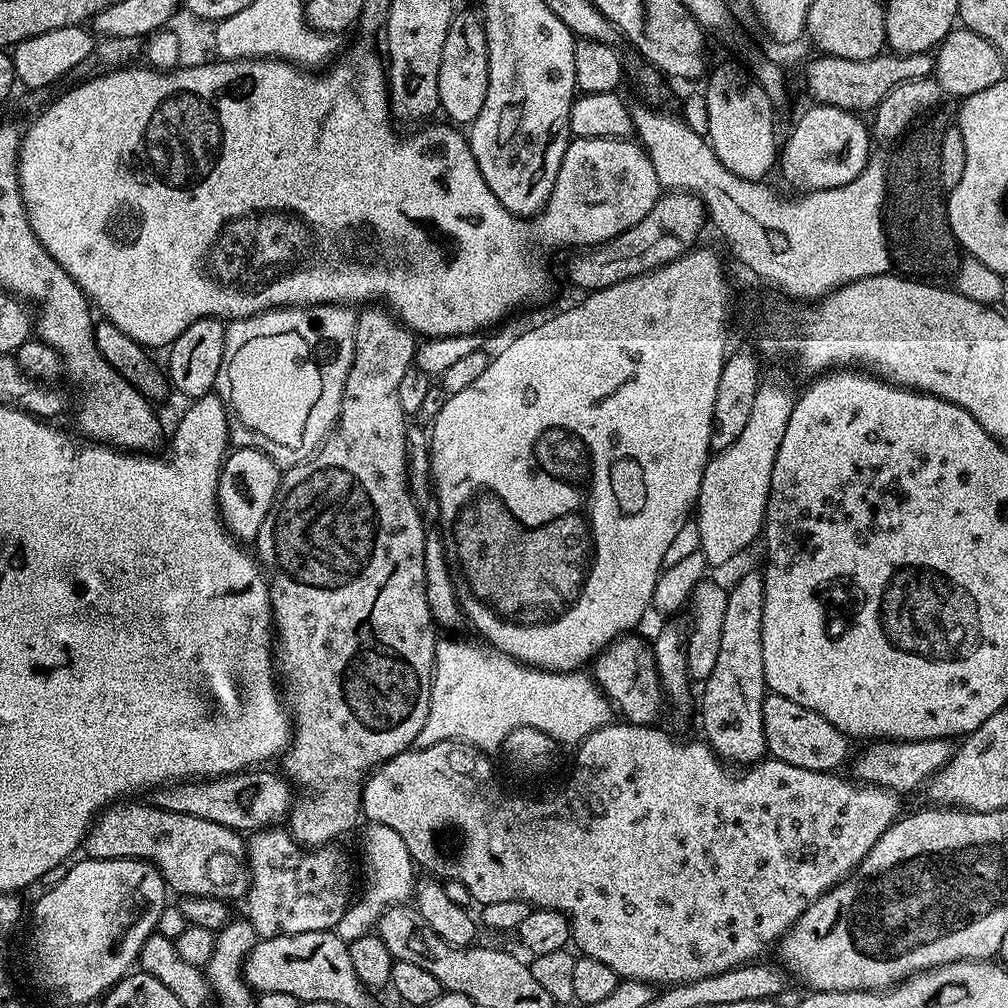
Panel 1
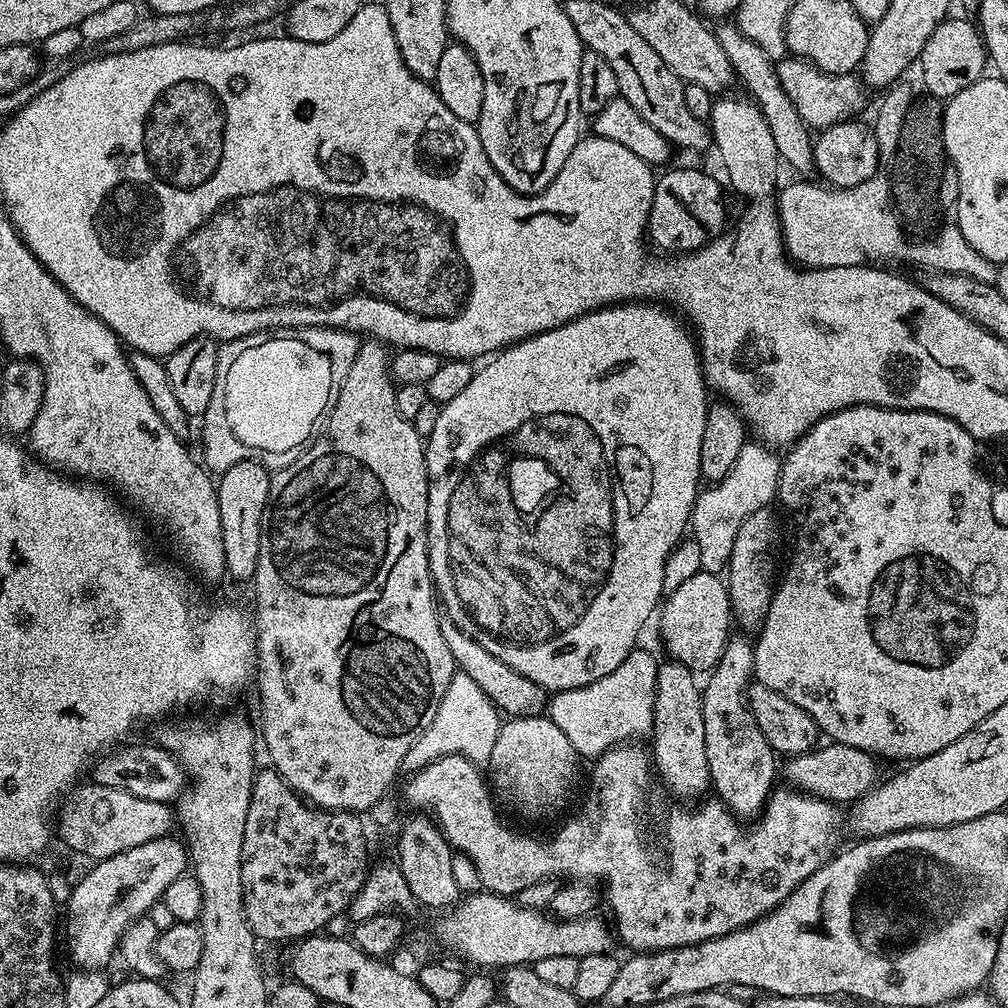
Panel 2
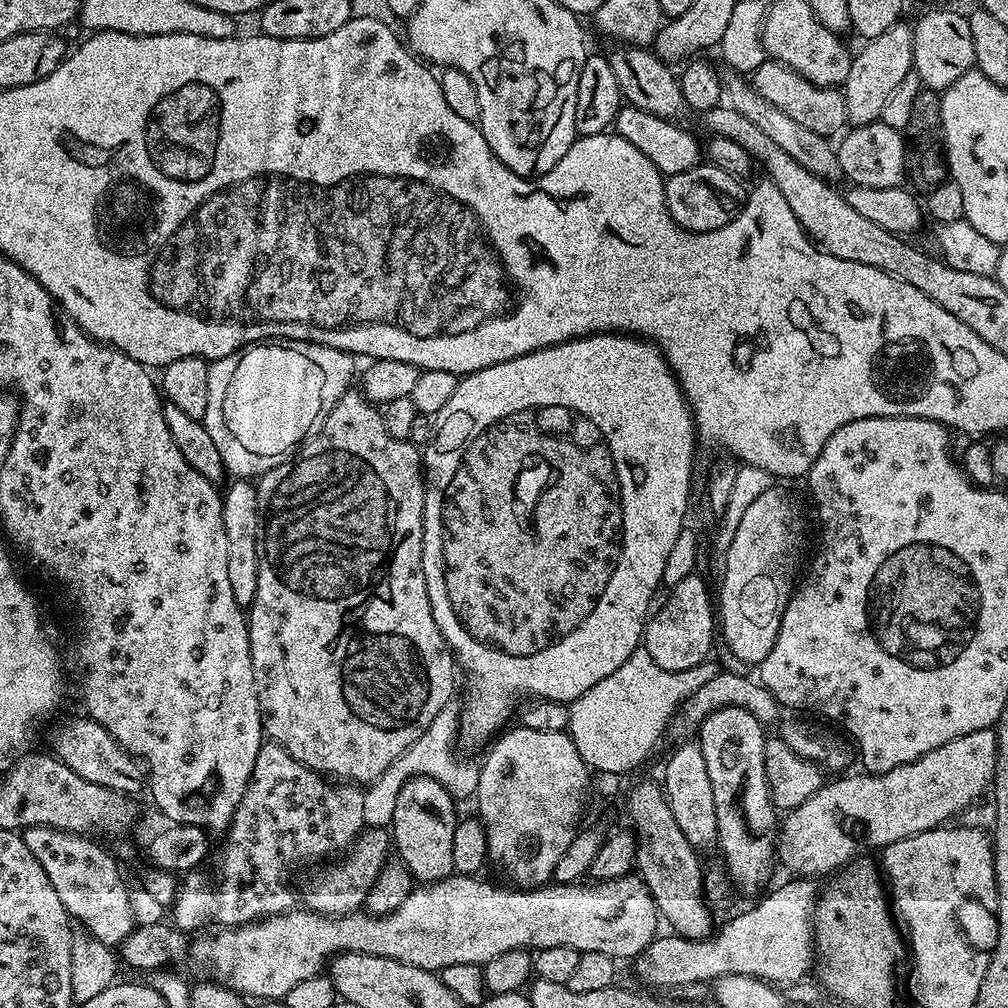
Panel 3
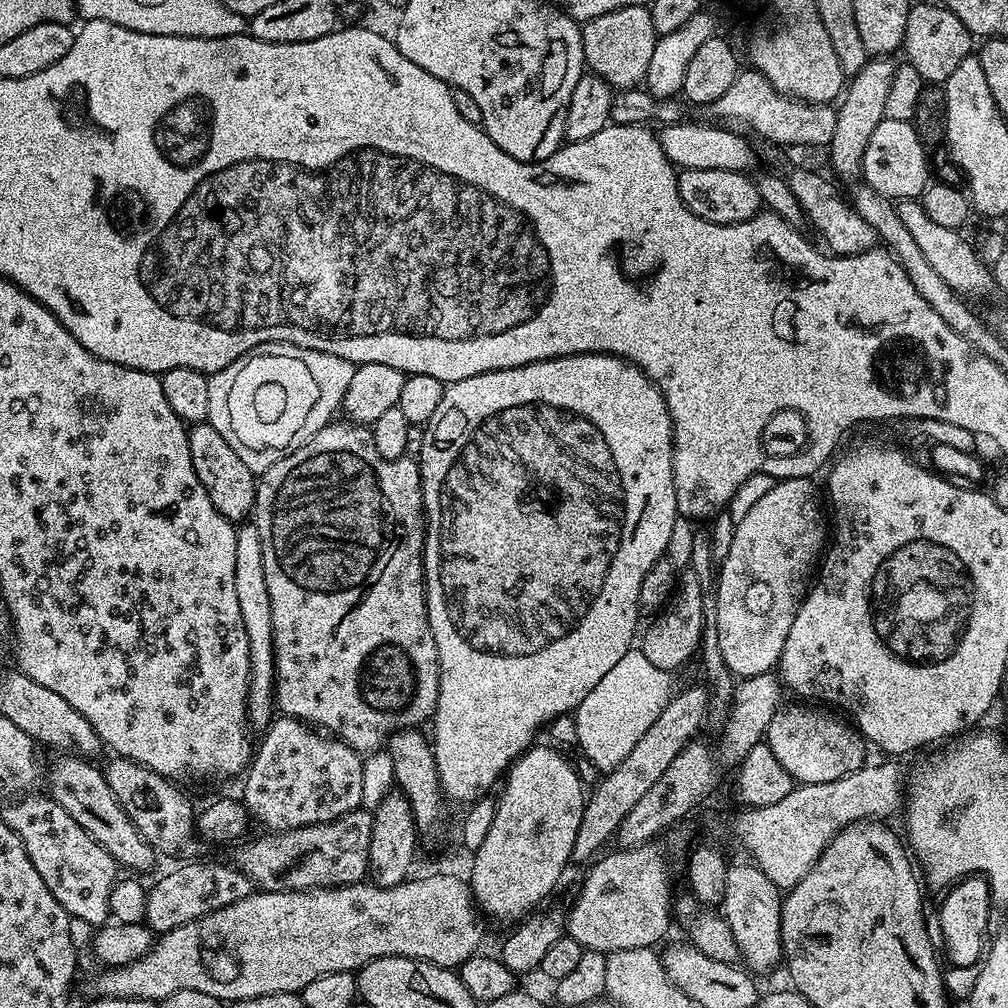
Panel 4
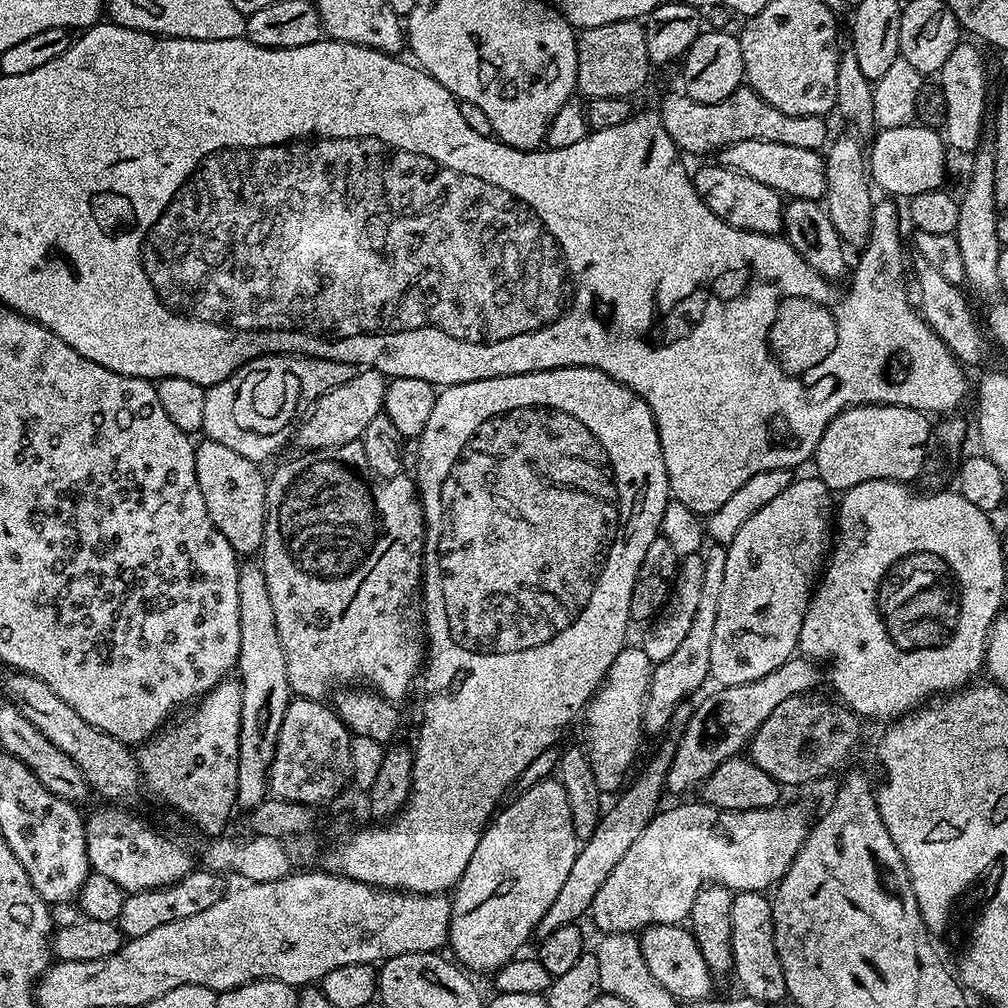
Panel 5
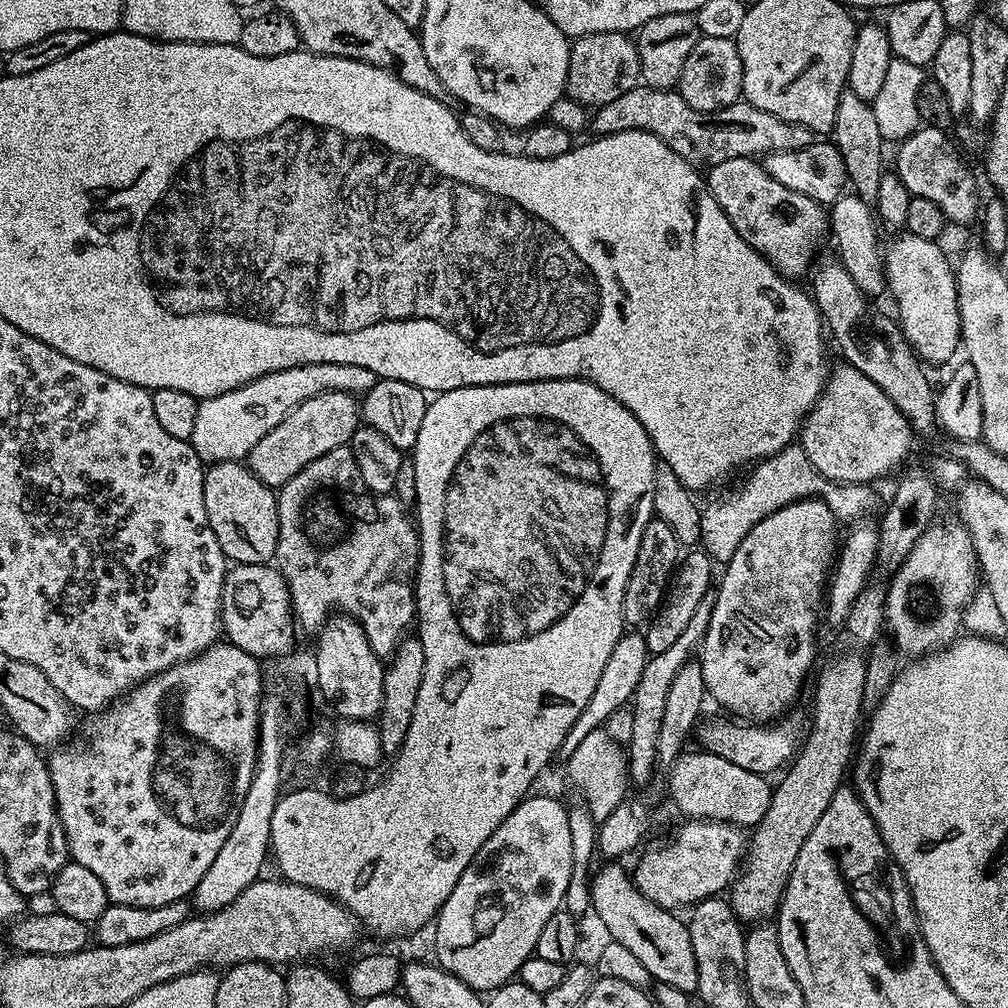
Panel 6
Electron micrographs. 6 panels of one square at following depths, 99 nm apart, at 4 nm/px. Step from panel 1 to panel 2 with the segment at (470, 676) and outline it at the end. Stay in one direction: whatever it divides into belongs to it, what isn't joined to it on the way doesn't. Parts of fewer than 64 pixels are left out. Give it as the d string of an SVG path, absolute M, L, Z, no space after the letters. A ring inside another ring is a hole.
M637 646L626 662L618 670L610 670L606 678L598 678L590 686L555 693L547 701L546 715L570 738L570 746L582 758L595 758L618 744L639 741L639 736L647 737L653 731L657 667L658 660L643 646ZM457 670L446 686L446 694L442 694L442 702L438 702L438 714L434 714L434 722L418 734L414 746L406 750L403 771L411 774L424 768L440 756L465 756L471 764L487 765L490 754L494 750L494 742L498 738L498 730L502 723L501 713L478 690L478 686L466 674Z

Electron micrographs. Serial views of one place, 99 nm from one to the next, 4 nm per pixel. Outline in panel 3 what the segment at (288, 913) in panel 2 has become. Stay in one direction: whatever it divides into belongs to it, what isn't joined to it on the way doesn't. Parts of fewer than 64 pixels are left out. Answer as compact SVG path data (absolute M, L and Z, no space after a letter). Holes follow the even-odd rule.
M261 743L258 758L254 758L254 770L250 774L246 794L242 794L242 802L238 802L238 810L234 810L232 823L223 837L224 845L216 856L216 873L193 870L180 880L176 901L170 905L170 923L179 932L196 934L207 924L239 926L293 911L297 907L298 896L288 885L292 868L319 865L329 858L347 853L366 827L362 818L363 805L363 791L355 783L333 782L298 762L298 758L294 758L281 744Z

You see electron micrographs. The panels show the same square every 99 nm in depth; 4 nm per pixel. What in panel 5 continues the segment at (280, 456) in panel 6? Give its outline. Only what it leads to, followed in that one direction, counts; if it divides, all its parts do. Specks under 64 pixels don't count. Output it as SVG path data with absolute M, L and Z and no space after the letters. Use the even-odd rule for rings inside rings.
M375 370L357 371L354 378L334 386L318 397L311 405L312 413L299 421L300 429L296 432L297 449L313 452L319 448L333 448L355 444L361 439L366 426L374 417L384 412L384 390L386 377Z

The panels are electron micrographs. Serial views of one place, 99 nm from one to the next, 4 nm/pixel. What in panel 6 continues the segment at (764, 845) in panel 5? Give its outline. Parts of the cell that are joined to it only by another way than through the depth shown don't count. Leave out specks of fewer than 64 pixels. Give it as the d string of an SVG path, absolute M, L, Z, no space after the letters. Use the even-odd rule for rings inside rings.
M688 820L669 840L664 840L641 854L640 861L636 864L636 872L634 871L636 888L659 908L680 910L676 908L686 907L687 909L689 906L699 904L701 900L719 897L723 893L720 891L723 888L725 891L736 879L745 851L745 833L736 825L723 824L717 820Z

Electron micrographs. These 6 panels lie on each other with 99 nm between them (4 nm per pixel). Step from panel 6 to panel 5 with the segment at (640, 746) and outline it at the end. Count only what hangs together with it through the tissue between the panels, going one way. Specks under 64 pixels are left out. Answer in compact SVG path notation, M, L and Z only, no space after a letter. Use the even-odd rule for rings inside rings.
M715 542L709 543L704 550L705 577L702 578L700 601L697 601L697 611L694 613L693 623L689 633L685 635L681 645L666 658L665 662L655 665L652 670L647 700L644 703L642 722L644 731L650 737L659 732L668 732L672 714L677 705L683 703L686 695L696 691L709 679L710 643L714 636L715 619L718 618L718 605L723 589L723 579L726 570L727 547Z

